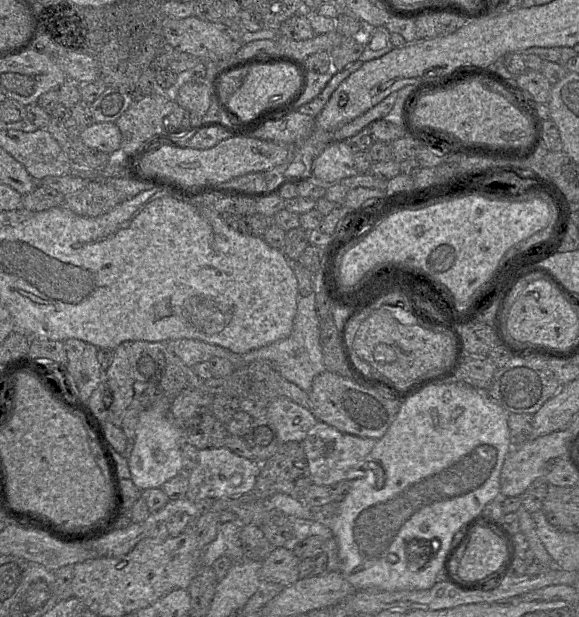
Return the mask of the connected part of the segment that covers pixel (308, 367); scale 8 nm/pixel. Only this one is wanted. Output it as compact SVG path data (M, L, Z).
M315 292L310 293L306 297L299 297L291 334L285 339L247 352L242 356L243 362L245 364L253 361L269 362L286 381L295 384L305 392L309 392L313 379L326 371L319 343L319 319L315 304Z

